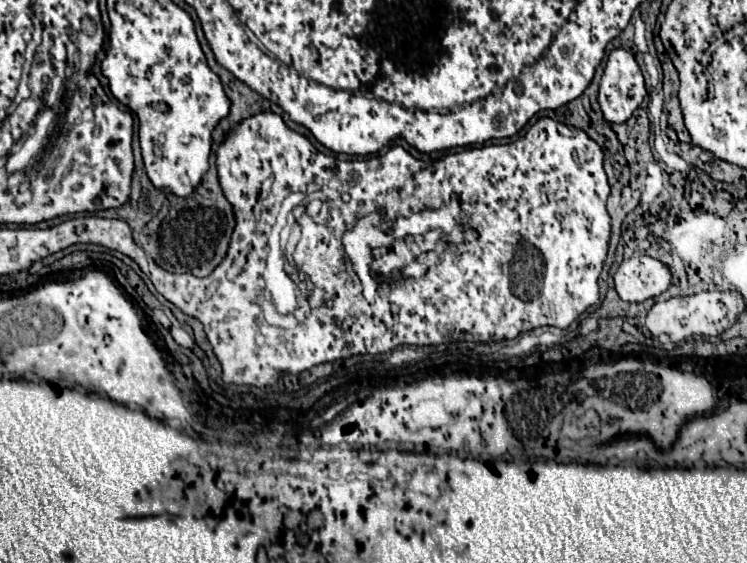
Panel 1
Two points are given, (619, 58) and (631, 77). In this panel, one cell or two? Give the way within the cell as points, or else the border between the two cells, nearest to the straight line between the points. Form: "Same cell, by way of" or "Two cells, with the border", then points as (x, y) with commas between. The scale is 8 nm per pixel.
Same cell, by way of (623, 65)

